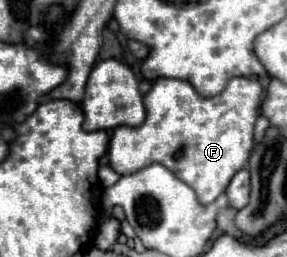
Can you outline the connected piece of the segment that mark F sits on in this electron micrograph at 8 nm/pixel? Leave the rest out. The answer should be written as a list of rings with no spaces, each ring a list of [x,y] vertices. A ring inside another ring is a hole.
[[[234,77],[224,92],[214,98],[202,98],[188,82],[174,78],[158,78],[152,90],[144,96],[144,106],[148,106],[148,116],[142,126],[120,126],[112,132],[110,138],[110,166],[118,174],[132,174],[142,166],[150,166],[154,162],[162,162],[168,170],[174,170],[178,178],[182,178],[196,194],[202,204],[214,202],[224,190],[226,182],[242,170],[248,162],[248,156],[254,148],[254,122],[258,118],[260,102],[262,102],[262,84],[256,78]]]

